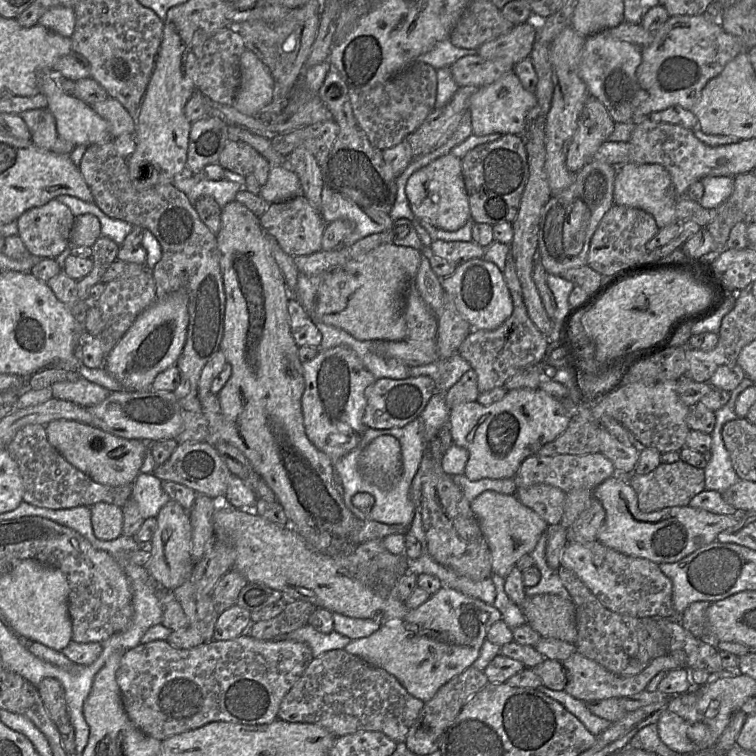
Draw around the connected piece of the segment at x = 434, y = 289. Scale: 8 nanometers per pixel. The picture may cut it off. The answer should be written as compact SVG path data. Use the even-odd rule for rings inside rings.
M421 254L420 265L413 283L436 316L442 308L444 290L441 286L441 280L432 270L429 260Z

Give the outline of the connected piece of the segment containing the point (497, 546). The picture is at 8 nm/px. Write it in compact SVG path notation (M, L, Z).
M487 490L471 502L471 509L488 542L492 572L504 579L522 556L530 554L534 550L540 537L549 526L532 509L522 504L515 495Z

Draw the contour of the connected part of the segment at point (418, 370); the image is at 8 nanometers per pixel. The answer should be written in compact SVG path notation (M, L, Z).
M455 354L448 359L438 359L428 364L409 367L409 375L428 376L434 380L436 391L446 393L470 369L470 364Z

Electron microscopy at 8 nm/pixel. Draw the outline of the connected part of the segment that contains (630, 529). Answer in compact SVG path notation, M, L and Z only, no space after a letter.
M614 476L595 487L592 495L601 502L606 512L605 522L598 531L597 540L620 553L644 558L657 564L681 560L715 541L720 532L739 521L739 515L716 514L689 505L644 513L638 507L638 497L632 486Z

